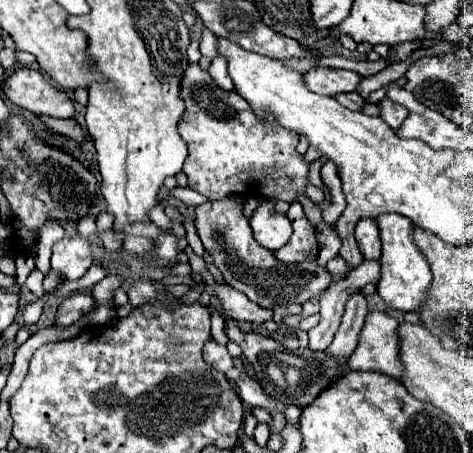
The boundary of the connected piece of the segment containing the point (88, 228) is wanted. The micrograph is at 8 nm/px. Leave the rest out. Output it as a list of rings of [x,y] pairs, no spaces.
[[[89,215],[86,216],[86,219],[81,218],[76,221],[76,227],[78,230],[78,233],[88,238],[90,235],[94,234],[97,230],[96,223],[95,223],[95,217]]]

